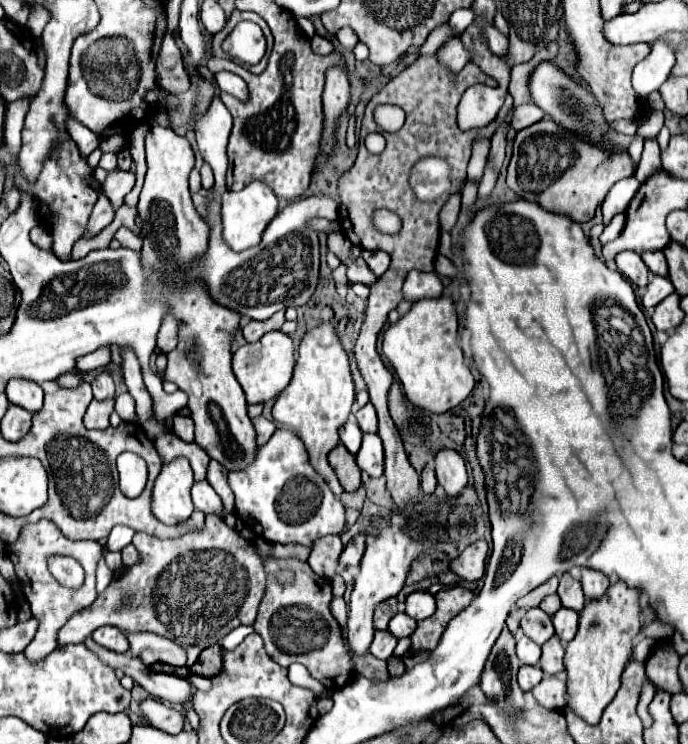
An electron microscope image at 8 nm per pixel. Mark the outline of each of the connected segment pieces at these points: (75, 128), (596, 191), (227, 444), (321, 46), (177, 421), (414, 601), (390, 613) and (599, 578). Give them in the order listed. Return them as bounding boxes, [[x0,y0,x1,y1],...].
[[67,114,101,156],[507,118,635,222],[165,284,257,472],[311,34,333,54],[173,414,193,442],[405,592,435,620],[375,598,397,630],[581,568,609,598]]

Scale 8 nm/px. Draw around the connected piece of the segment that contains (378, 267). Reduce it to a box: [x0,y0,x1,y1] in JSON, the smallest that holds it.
[363,250,391,278]

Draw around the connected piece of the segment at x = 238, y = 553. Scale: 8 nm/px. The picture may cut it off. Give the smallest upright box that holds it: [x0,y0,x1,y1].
[57,516,267,648]

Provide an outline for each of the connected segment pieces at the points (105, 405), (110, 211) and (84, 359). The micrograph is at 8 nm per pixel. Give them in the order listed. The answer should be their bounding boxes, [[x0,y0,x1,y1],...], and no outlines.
[[85,400,113,428],[85,194,115,238],[77,348,111,372]]

